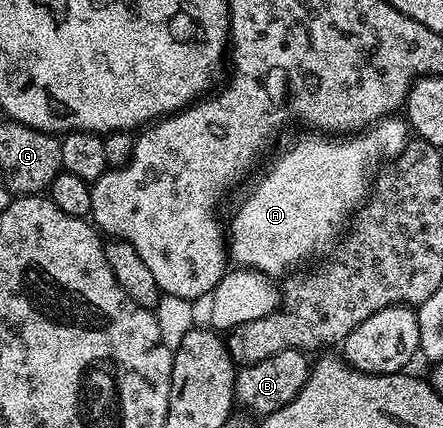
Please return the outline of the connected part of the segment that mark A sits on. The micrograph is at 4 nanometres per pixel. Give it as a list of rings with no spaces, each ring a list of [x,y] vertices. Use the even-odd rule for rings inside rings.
[[[400,116],[382,118],[368,129],[351,136],[325,136],[319,132],[308,132],[301,142],[286,147],[265,168],[264,175],[253,184],[252,191],[233,212],[232,223],[226,226],[226,245],[231,261],[237,267],[252,267],[269,276],[284,276],[293,268],[303,267],[300,265],[307,258],[328,249],[332,241],[334,244],[341,237],[350,219],[364,205],[364,199],[374,185],[377,170],[398,157],[409,141],[410,127]]]

